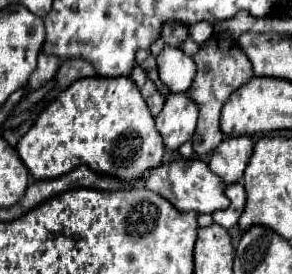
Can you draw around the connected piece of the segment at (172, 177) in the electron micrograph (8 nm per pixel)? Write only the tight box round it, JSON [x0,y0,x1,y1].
[145,158,229,214]

